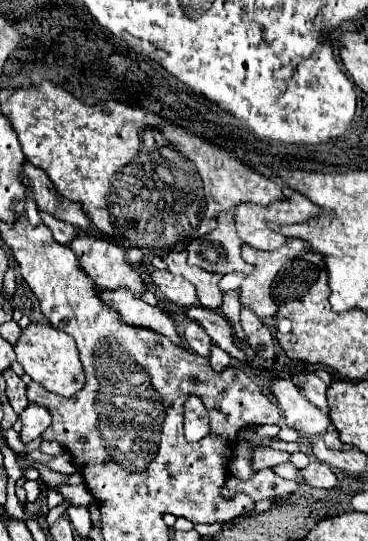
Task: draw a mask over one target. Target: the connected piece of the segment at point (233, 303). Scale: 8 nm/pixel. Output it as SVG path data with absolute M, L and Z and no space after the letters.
M228 291L228 293L224 293L224 303L222 303L222 307L220 307L220 311L222 311L222 315L232 323L232 329L234 329L234 333L236 333L236 337L238 339L246 339L246 335L244 335L244 331L242 331L242 327L240 327L240 293L238 291Z

